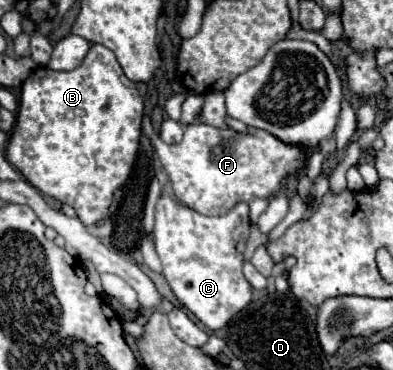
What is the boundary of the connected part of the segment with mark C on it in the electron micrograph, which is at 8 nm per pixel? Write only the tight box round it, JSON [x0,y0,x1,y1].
[155,195,251,331]

